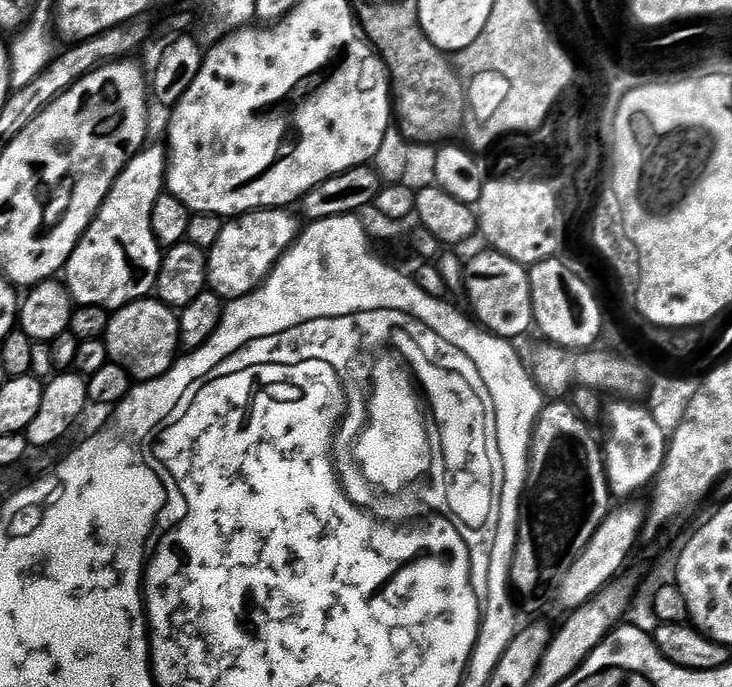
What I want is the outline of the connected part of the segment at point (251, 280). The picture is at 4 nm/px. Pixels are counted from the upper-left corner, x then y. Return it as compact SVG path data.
M266 208L229 219L221 227L218 240L206 252L207 287L225 301L236 300L239 296L252 292L268 275L273 264L280 259L284 249L297 234L298 224L292 221L288 210Z

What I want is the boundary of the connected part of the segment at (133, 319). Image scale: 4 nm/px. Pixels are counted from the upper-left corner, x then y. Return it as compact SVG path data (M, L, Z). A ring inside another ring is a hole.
M159 299L135 300L124 308L115 309L108 317L102 341L108 352L108 360L122 366L133 381L153 380L168 372L178 356L180 348L180 326L178 316Z

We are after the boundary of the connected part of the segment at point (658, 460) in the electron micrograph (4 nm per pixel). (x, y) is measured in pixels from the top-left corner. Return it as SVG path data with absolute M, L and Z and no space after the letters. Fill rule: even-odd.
M620 399L623 400L616 400L606 408L604 420L610 430L606 434L606 440L602 442L609 491L615 497L630 496L644 486L651 485L664 464L668 441L667 433L660 429L649 407Z

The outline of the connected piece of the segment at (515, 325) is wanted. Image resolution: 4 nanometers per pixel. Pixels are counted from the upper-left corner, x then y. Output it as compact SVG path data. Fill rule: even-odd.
M483 250L464 268L464 288L472 303L471 315L481 328L495 336L517 338L534 324L533 304L529 296L528 268L506 258L500 252Z

